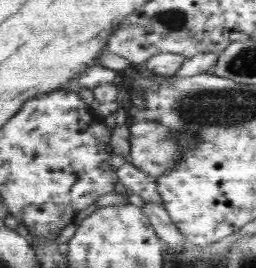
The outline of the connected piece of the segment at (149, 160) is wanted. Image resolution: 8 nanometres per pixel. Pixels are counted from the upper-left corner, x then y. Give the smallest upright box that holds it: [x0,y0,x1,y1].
[128,122,177,180]

